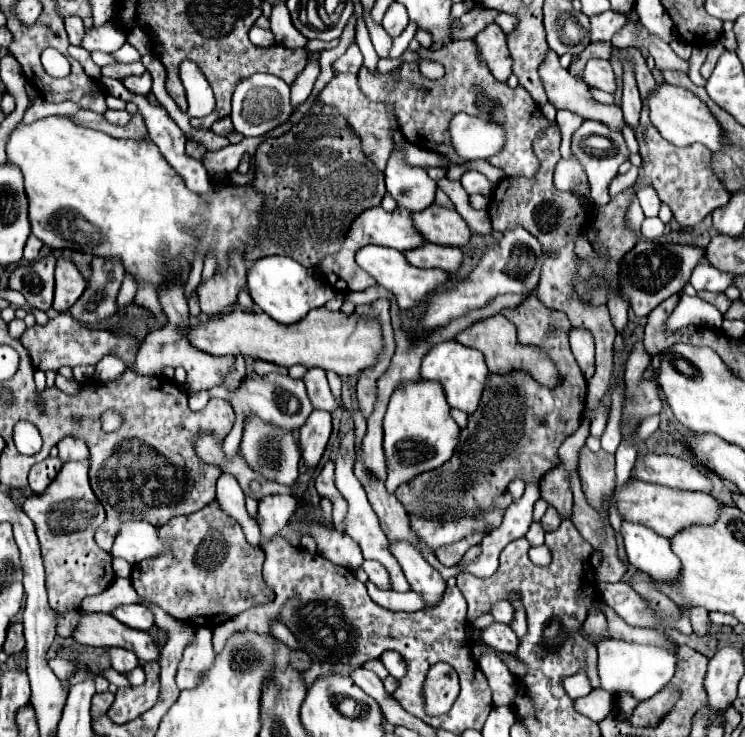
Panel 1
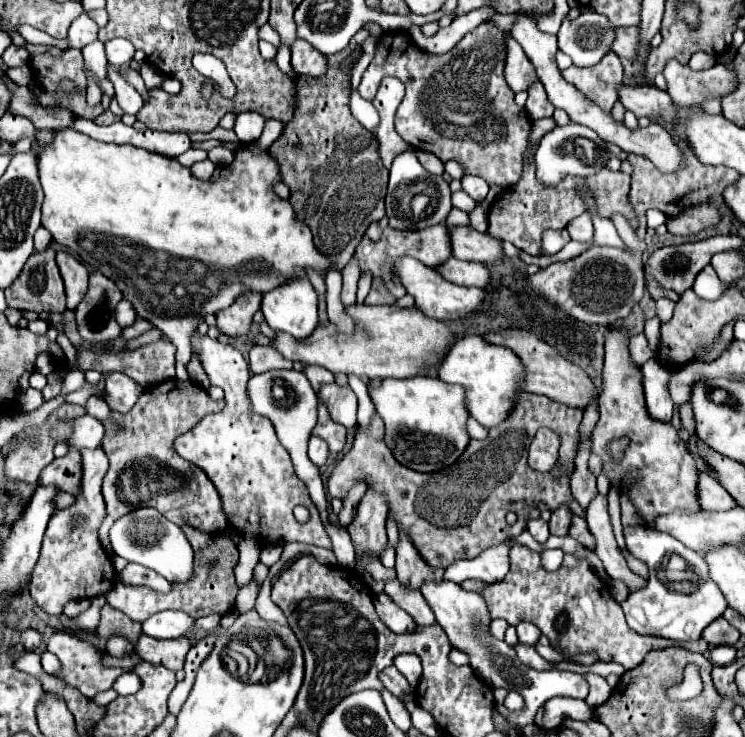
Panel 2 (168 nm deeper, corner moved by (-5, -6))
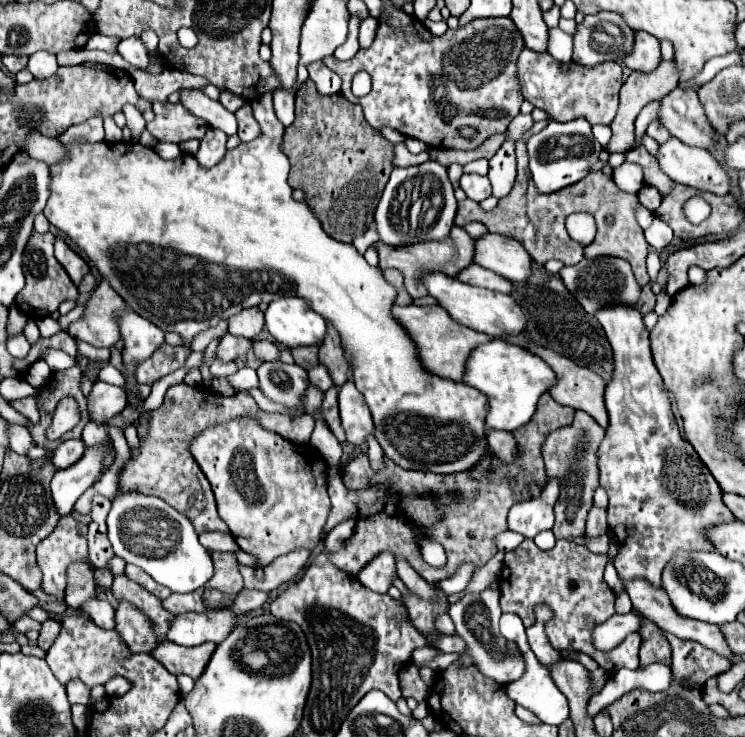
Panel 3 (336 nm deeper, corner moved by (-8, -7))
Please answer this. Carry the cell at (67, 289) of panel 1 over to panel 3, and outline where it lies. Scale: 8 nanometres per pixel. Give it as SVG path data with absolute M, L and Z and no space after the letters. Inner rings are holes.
M56 238L54 250L56 250L56 260L64 266L64 270L72 278L72 282L80 284L80 280L84 278L84 274L88 274L88 270L90 270L88 264L62 238Z

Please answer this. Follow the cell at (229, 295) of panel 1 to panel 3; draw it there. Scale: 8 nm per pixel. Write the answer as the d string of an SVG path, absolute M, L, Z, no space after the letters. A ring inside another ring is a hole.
M260 308L242 310L228 320L228 332L230 334L244 336L250 340L254 340L262 328L264 328L264 314L260 312Z

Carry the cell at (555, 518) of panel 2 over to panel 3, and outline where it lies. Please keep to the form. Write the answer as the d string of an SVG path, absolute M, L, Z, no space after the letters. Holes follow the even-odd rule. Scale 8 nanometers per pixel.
M576 410L574 414L574 422L568 428L558 428L554 430L542 448L542 456L544 456L544 464L546 464L546 472L548 472L548 480L556 478L560 482L560 498L554 506L556 512L556 524L552 528L556 538L578 538L584 536L584 528L586 528L586 516L592 508L592 496L594 490L598 488L598 460L596 460L596 452L600 446L600 440L604 438L604 430L596 424L596 420L592 416L588 416L582 410Z

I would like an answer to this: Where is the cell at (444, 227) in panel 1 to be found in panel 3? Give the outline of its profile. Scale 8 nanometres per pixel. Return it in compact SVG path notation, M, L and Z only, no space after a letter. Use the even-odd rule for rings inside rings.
M486 234L478 238L474 262L510 282L524 282L532 274L532 256L518 240L502 234Z

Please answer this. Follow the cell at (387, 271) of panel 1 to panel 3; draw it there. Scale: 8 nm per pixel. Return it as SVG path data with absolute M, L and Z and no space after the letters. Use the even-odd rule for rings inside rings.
M434 272L432 276L430 274L424 276L424 284L426 284L430 296L434 296L438 300L438 304L442 308L446 308L454 320L458 320L460 324L464 324L468 328L484 332L492 338L500 338L506 334L516 336L516 334L524 332L524 328L526 328L524 312L512 300L510 294L500 294L500 292L492 292L486 288L478 288L478 286L468 286L468 284L460 282L458 278L450 278L440 272Z

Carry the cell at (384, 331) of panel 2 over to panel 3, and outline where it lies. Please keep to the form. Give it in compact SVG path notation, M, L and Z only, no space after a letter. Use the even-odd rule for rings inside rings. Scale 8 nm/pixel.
M416 304L394 306L394 316L400 320L400 324L408 330L408 334L416 342L424 368L436 376L450 378L456 382L460 382L464 376L464 362L468 360L470 352L476 346L490 340L488 334L456 324L456 320L452 320L452 316L448 316L448 312L444 312L444 308L440 308L438 304L436 306L416 306Z

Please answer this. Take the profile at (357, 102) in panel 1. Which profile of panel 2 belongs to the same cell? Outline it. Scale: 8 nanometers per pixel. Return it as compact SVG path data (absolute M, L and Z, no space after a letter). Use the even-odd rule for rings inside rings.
M377 91L377 97L373 99L373 105L375 105L375 109L379 111L381 121L379 121L377 129L373 131L373 135L375 135L377 141L379 141L381 161L383 161L383 165L389 169L389 167L391 167L391 161L393 161L399 153L409 151L409 149L413 149L413 147L411 147L409 143L405 143L405 141L393 131L393 119L391 119L389 111L383 111L385 107L381 107L379 101L387 101L387 95L385 95L383 99L379 99L379 91Z

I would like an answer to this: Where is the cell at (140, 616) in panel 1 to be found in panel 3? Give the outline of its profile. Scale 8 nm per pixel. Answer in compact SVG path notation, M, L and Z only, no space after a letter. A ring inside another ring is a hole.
M230 608L206 610L198 614L178 614L170 624L168 640L182 646L200 646L204 642L220 644L238 624L240 614L234 614Z

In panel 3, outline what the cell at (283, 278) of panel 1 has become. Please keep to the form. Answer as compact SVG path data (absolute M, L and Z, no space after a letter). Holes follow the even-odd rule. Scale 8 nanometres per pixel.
M278 298L264 314L268 332L284 348L316 346L324 340L326 320L300 298Z

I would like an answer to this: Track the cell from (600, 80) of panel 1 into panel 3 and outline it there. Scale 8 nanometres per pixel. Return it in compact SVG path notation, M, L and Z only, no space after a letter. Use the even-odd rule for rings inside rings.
M674 88L662 98L660 124L664 124L674 138L682 140L688 146L704 150L716 148L714 128L712 124L708 124L708 118L704 116L704 108L700 108L700 100L694 88Z

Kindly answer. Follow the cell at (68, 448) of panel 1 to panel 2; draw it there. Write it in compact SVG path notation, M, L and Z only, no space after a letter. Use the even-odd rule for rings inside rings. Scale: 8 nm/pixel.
M83 415L73 419L73 433L67 441L71 449L83 451L83 449L97 449L103 439L103 425L99 419L91 415Z

